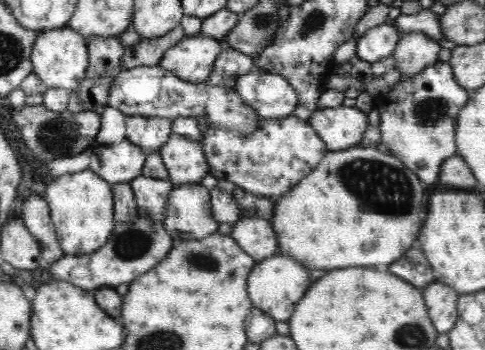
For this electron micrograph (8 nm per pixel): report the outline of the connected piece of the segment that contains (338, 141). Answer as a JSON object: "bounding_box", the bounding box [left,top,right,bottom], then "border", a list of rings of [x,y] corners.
{"bounding_box":[308,107,368,151],"border":[[[358,107],[316,108],[308,121],[330,151],[358,147],[366,128],[368,114]]]}

